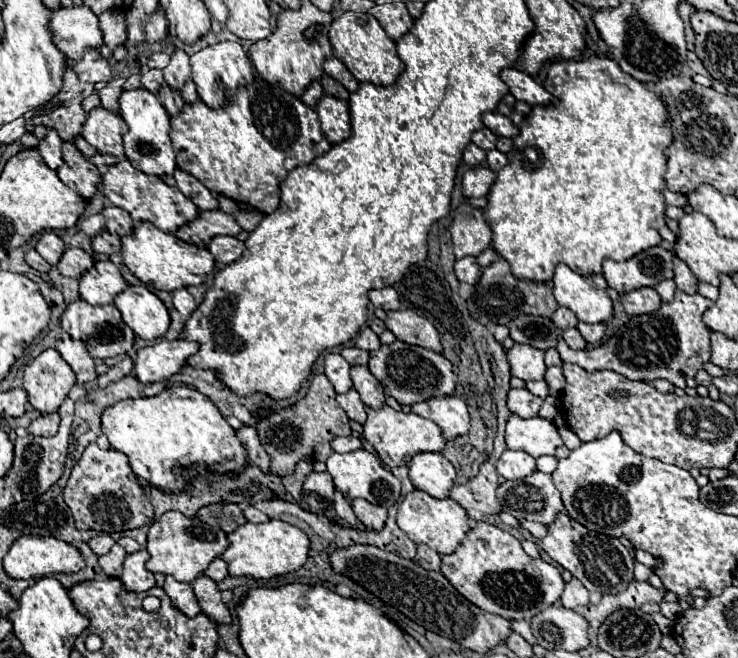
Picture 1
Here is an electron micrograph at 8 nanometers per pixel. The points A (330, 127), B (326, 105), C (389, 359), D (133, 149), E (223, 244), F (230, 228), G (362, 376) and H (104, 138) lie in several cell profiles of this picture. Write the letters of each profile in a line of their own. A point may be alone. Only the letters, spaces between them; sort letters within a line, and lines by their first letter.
A B
C
D
E
F
G
H

